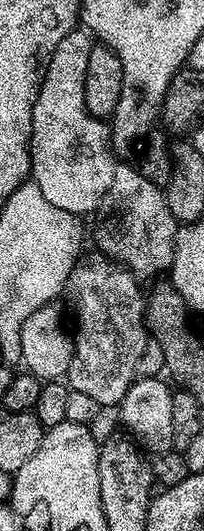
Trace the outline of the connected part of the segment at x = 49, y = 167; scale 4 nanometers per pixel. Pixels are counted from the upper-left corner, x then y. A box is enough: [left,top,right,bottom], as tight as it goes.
[30,28,117,216]

